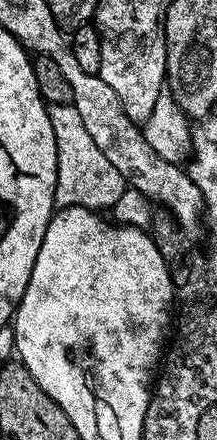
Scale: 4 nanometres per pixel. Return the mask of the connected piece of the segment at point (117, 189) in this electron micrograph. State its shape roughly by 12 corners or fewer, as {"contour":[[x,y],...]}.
{"contour":[[73,103],[50,107],[55,208],[117,208],[128,184]]}

